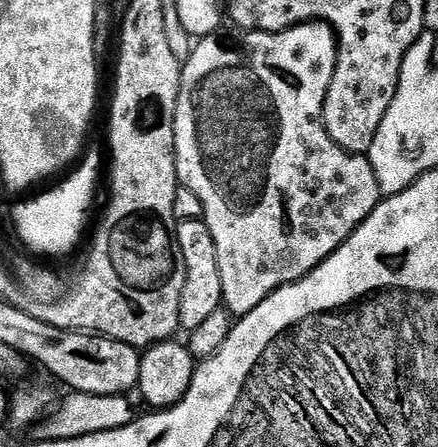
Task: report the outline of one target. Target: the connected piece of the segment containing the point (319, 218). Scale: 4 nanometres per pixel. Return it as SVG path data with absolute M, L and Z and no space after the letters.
M315 21L299 23L297 27L289 27L286 31L242 31L234 34L238 35L230 35L227 39L203 38L193 48L190 59L182 68L182 88L174 122L174 156L179 184L199 198L203 205L204 222L212 233L212 241L216 241L222 302L231 315L241 317L256 309L275 291L287 287L289 283L297 283L308 272L315 271L329 255L338 251L340 245L346 243L346 238L377 209L383 193L369 158L365 154L351 153L343 147L337 147L330 140L326 124L322 122L326 96L332 90L334 70L338 68L338 40L334 28L329 23Z

